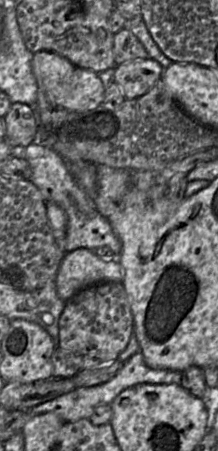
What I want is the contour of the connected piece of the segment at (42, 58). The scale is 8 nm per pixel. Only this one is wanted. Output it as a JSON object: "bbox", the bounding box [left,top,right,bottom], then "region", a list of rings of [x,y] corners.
{"bbox":[32,50,105,111],"region":[[[40,50],[33,55],[32,70],[38,88],[54,108],[68,111],[87,111],[103,103],[105,88],[98,74],[71,63],[55,52]]]}

